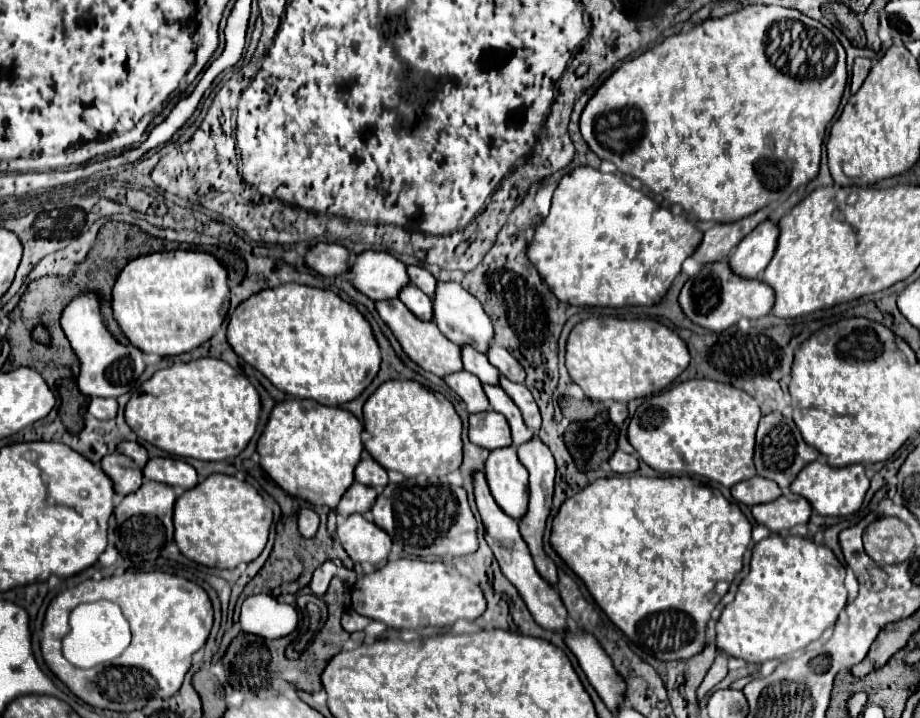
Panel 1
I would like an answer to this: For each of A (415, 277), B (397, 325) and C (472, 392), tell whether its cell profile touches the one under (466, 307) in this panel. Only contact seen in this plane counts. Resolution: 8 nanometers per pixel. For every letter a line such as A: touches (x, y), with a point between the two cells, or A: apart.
A: touches (435, 288)
B: touches (444, 334)
C: apart

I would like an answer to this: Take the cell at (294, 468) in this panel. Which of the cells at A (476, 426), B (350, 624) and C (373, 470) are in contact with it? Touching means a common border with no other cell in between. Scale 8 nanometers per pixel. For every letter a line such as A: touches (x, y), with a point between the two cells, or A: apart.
A: apart
B: apart
C: touches (354, 469)

